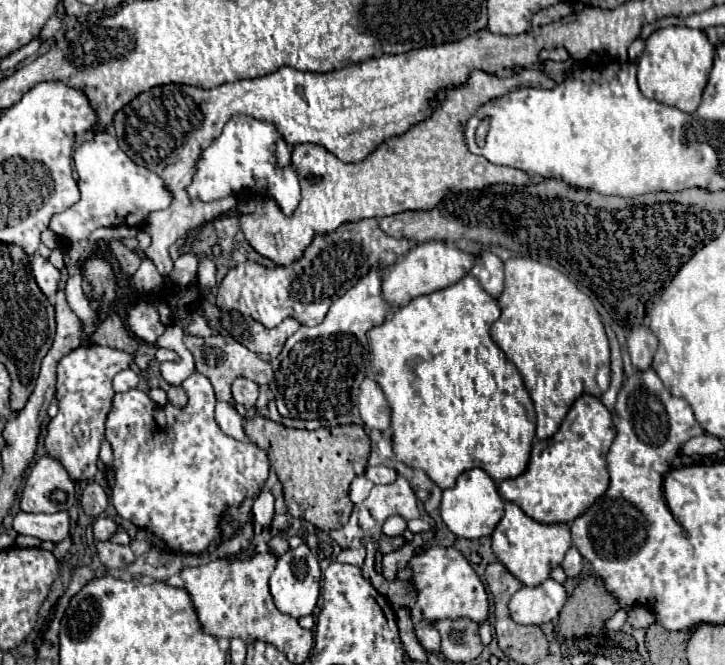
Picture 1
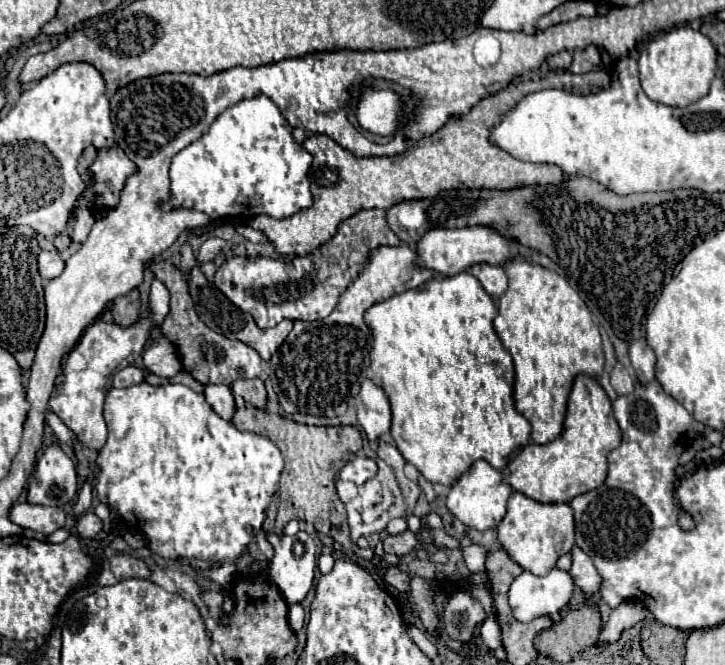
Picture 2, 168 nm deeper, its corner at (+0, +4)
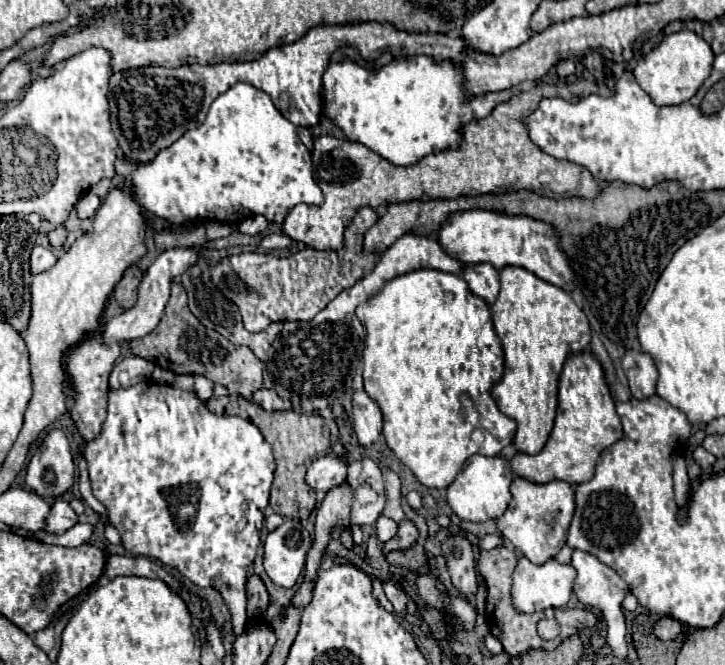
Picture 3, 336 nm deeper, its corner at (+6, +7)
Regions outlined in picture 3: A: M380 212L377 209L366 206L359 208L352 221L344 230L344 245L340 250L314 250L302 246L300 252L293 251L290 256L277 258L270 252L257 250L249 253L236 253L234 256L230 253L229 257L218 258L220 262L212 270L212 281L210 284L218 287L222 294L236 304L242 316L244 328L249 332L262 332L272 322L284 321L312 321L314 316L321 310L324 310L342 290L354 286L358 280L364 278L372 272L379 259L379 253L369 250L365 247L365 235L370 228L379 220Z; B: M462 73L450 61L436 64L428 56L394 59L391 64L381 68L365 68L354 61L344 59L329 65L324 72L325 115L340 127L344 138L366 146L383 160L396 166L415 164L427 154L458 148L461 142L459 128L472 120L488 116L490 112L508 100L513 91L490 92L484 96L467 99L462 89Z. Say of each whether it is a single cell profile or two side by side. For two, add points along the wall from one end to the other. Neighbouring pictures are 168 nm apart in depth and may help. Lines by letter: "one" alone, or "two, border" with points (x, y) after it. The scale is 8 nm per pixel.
A: one
B: one

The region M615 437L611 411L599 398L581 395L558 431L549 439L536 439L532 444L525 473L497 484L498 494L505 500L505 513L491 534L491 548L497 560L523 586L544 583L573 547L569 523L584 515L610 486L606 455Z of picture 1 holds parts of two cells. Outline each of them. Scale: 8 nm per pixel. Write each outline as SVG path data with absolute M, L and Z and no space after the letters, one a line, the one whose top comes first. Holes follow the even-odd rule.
M581 395L576 399L558 431L546 440L535 440L525 473L515 479L506 479L497 484L498 494L505 502L518 505L528 517L543 524L569 524L588 511L594 502L604 495L610 486L610 472L606 455L616 437L612 413L604 407L599 398Z
M505 502L504 515L491 534L491 548L497 560L523 586L537 587L550 578L550 572L561 566L570 547L573 547L569 524L543 524L528 517L518 505Z

